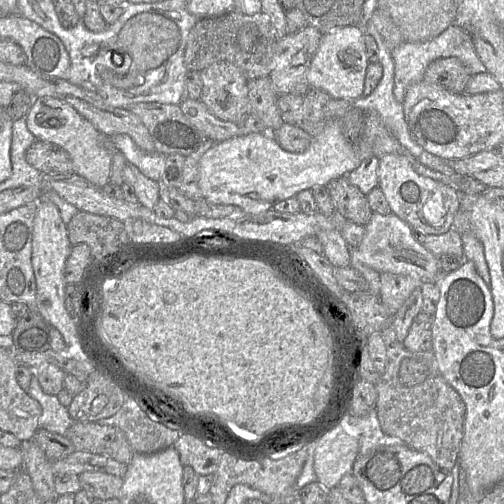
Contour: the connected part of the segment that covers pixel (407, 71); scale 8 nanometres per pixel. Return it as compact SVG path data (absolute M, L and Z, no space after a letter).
M452 24L435 38L423 42L403 42L392 50L395 65L393 94L396 100L403 103L408 87L423 80L429 64L436 59L447 57L456 57L462 61L471 76L486 72L483 62L475 52L471 36L461 27Z

